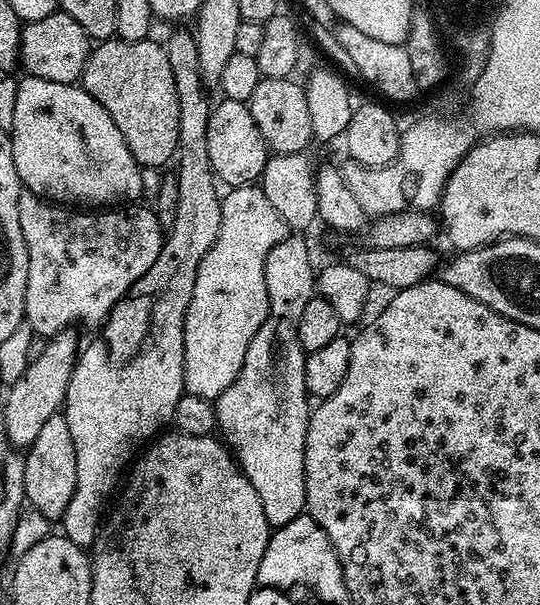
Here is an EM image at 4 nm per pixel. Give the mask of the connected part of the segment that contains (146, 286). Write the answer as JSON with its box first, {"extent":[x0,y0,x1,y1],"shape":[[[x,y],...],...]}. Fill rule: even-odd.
{"extent":[61,30,221,549],"shape":[[[190,30],[175,31],[168,39],[165,39],[165,46],[169,57],[169,69],[173,69],[173,85],[177,85],[177,105],[179,106],[179,149],[177,162],[174,164],[176,167],[173,167],[173,174],[177,181],[177,221],[173,221],[169,234],[163,240],[161,253],[157,261],[153,261],[149,273],[145,273],[145,277],[138,279],[128,289],[126,297],[111,310],[111,314],[102,324],[98,332],[100,335],[88,347],[86,344],[80,350],[73,373],[69,377],[65,414],[69,433],[73,433],[73,449],[77,453],[77,489],[73,493],[73,501],[69,501],[69,509],[65,509],[63,514],[61,533],[66,539],[73,541],[73,545],[84,549],[94,544],[101,520],[105,515],[105,508],[113,492],[120,486],[121,476],[128,470],[133,456],[144,444],[154,440],[157,433],[166,428],[163,427],[166,423],[168,426],[175,418],[177,401],[181,401],[185,393],[183,385],[185,333],[183,330],[185,329],[186,310],[189,309],[190,298],[193,295],[198,266],[201,265],[205,253],[216,241],[218,229],[221,226],[221,191],[218,191],[220,188],[217,186],[217,180],[209,161],[209,141],[207,140],[207,126],[213,103],[212,100],[207,100],[208,88],[201,77],[201,61],[197,61],[195,36]]]}

